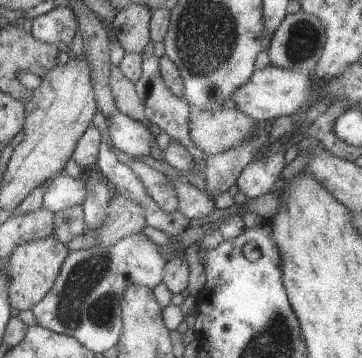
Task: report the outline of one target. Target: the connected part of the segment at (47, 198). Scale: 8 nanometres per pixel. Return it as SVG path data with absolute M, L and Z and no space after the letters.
M66 172L57 175L45 188L43 207L53 213L71 208L73 205L83 204L87 196L85 180L73 178Z

